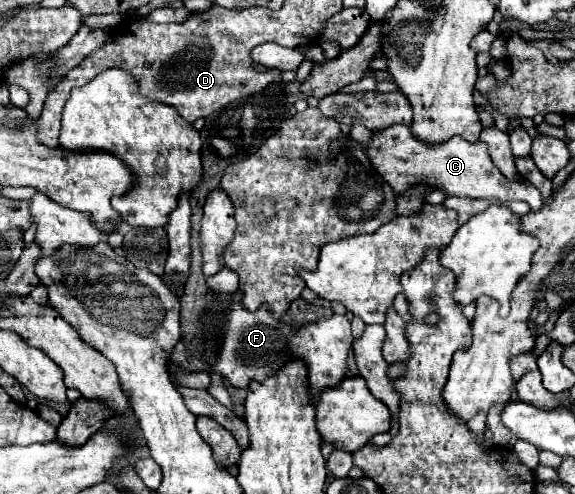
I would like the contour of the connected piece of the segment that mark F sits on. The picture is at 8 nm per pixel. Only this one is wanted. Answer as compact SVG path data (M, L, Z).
M224 295L226 303L232 305L228 311L228 325L224 329L224 341L220 345L220 353L216 357L216 365L208 367L206 371L220 371L224 379L238 389L248 387L248 383L264 381L272 371L278 371L284 363L292 357L304 359L310 373L310 395L316 399L322 389L340 383L346 375L346 357L348 349L354 341L350 333L350 321L344 315L332 315L328 319L320 319L318 323L304 325L300 331L294 331L290 325L270 317L264 309L256 313L248 313L242 309L240 303L234 303L230 295Z

